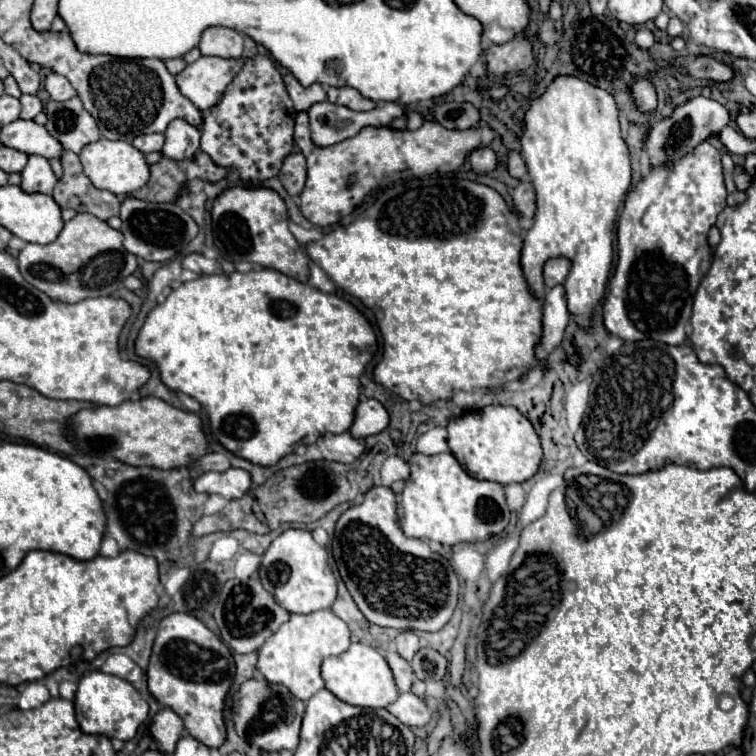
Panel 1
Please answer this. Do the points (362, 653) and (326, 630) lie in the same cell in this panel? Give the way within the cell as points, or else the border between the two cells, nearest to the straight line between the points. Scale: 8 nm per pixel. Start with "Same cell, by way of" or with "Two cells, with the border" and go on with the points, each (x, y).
Two cells, with the border (325, 682), (321, 673), (322, 662), (327, 657), (344, 654), (350, 646)

